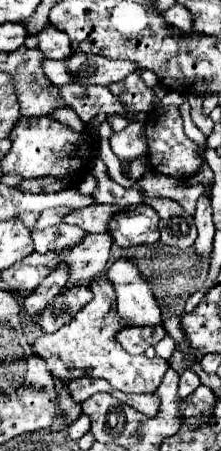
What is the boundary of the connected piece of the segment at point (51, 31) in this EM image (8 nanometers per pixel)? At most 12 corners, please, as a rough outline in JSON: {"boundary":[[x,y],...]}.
{"boundary":[[48,25],[36,33],[38,49],[50,59],[72,53],[68,35]]}

